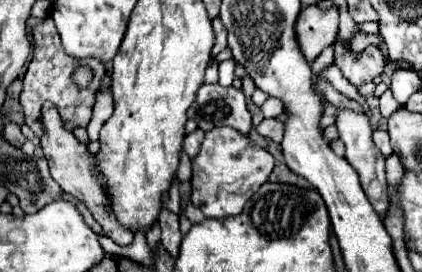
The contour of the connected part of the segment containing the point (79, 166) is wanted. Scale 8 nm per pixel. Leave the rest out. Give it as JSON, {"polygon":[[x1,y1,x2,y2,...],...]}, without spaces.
{"polygon":[[43,103,41,107,41,121,43,121,43,137,41,137,41,149,43,149,43,155,45,159,49,161,49,171,51,171,51,177,59,183,59,187,73,195,75,199,83,201,87,205,87,209,93,213,93,217,101,223,101,227,105,229,105,235,111,237,117,245,125,247,133,241,133,233,127,231,117,219,115,219,115,213,111,211,111,205,109,205,109,199,107,199,107,193,103,191,103,185,99,183,99,173,95,173,95,165,93,165,93,159,95,155,87,153,87,147,85,143,81,143,71,131,65,129,63,121,61,121,61,115,57,111,57,107,53,103]]}

